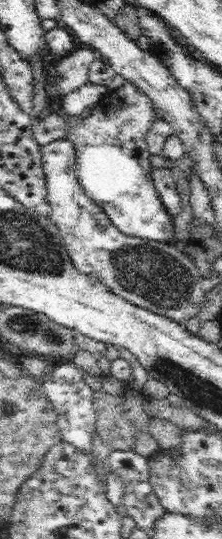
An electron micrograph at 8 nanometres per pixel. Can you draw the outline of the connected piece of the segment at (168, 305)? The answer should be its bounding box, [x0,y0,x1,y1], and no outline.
[40,138,206,325]

